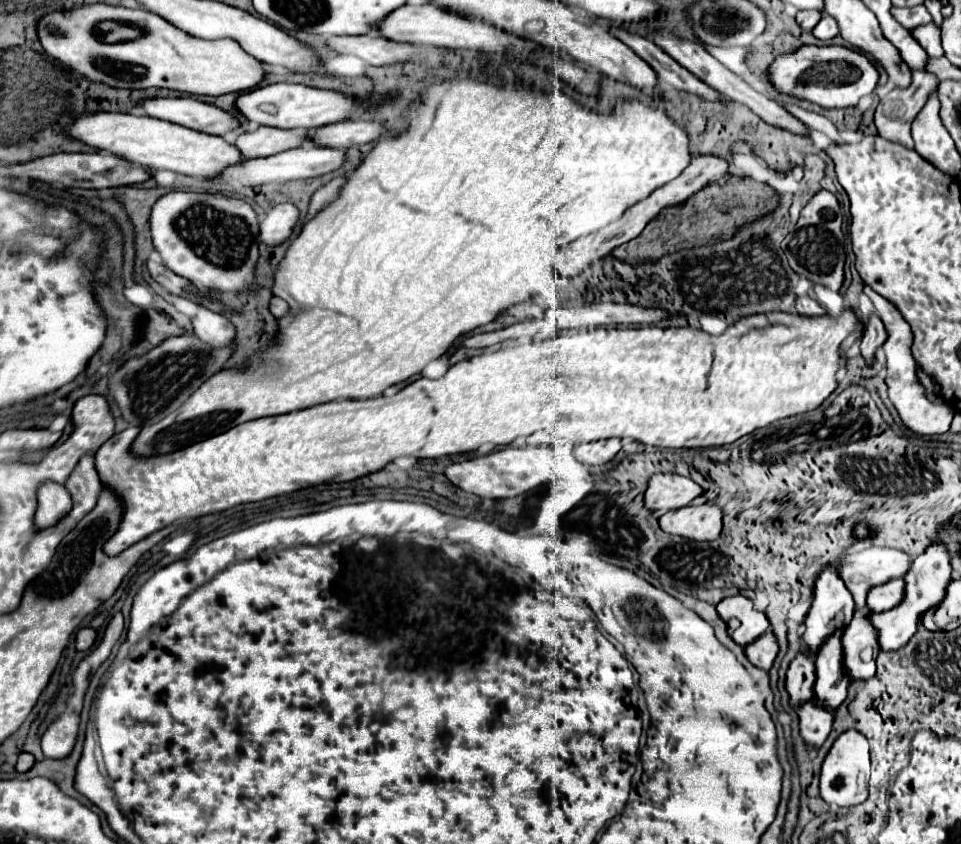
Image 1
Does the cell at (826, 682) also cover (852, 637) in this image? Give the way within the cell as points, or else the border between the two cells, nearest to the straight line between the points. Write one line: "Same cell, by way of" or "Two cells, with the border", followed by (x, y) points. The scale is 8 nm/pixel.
Two cells, with the border (843, 630), (842, 649), (844, 650), (844, 659), (842, 659), (842, 661), (845, 663), (846, 671), (849, 673), (849, 676), (852, 678), (852, 681)

